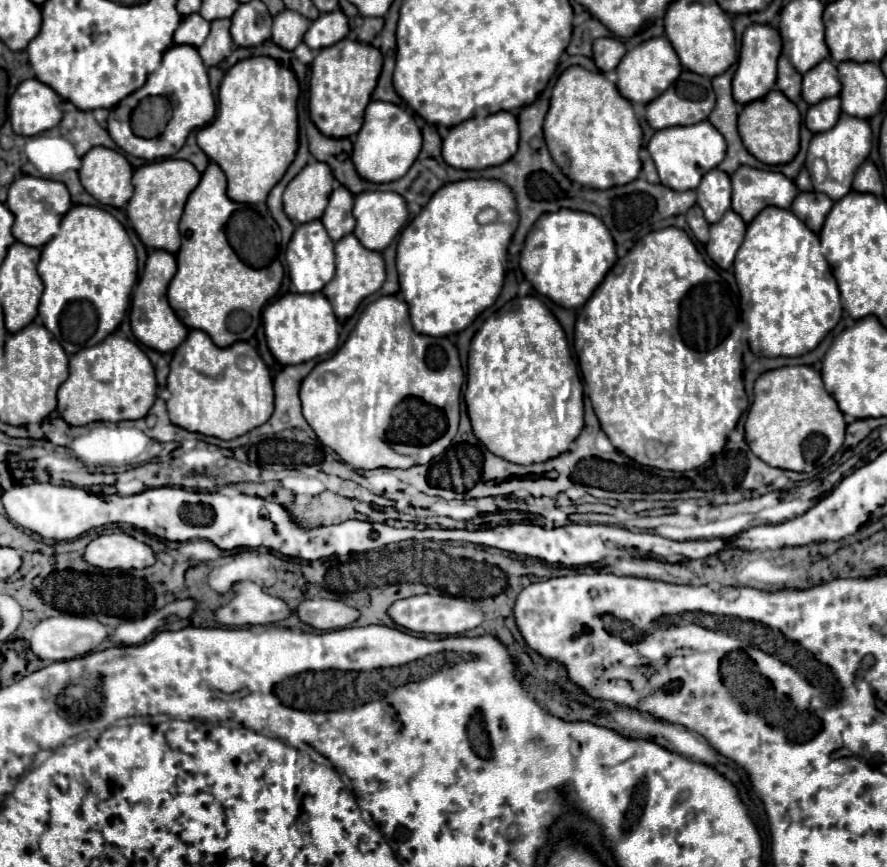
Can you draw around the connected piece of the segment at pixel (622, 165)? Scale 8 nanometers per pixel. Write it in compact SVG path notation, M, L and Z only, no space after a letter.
M571 66L559 76L551 94L543 132L555 164L571 182L593 190L607 190L629 184L639 176L639 150L643 144L639 120L633 106L619 96L615 84L601 72Z

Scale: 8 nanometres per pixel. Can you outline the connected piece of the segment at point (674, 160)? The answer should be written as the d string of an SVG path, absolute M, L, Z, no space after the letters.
M703 120L699 124L691 126L673 126L673 128L663 128L653 134L653 140L649 140L647 150L657 166L659 178L663 186L669 186L671 190L695 190L703 178L705 172L713 170L725 156L727 144L715 128L711 128L711 122Z

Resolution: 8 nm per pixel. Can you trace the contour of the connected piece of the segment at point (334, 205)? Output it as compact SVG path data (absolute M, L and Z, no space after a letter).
M337 186L333 190L333 194L329 198L329 204L325 208L325 214L321 218L321 222L327 228L333 242L351 234L353 228L355 228L355 218L351 214L351 204L353 204L351 192L347 192L347 188L343 188L343 186Z

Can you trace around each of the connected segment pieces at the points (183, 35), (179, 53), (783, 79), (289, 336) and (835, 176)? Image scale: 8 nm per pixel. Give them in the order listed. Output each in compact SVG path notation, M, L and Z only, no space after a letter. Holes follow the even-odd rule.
M191 14L191 16L185 16L179 24L179 28L175 30L175 44L189 44L189 46L195 46L199 48L205 38L209 34L209 22L203 20L199 14Z
M171 46L163 60L161 66L155 68L149 76L147 76L147 84L143 88L139 88L139 92L133 92L131 96L127 96L117 108L113 108L109 112L107 118L107 130L111 134L111 138L115 140L115 144L127 152L129 156L135 158L143 158L143 160L155 160L155 158L167 158L173 156L175 152L181 150L181 146L185 144L189 132L203 128L205 124L209 124L216 115L216 102L214 94L209 88L209 78L207 78L207 68L199 56L199 52L195 48L187 48L187 46ZM145 96L167 96L171 100L173 106L173 118L169 120L165 132L155 139L145 139L135 136L131 132L129 126L129 112L135 108L135 104L139 104L141 98Z
M779 56L779 68L777 68L777 88L789 98L795 100L801 94L801 74L791 68L791 62L787 56Z
M321 292L287 294L283 298L277 298L265 308L263 326L265 326L267 346L281 366L303 364L317 356L329 354L337 348L337 342L339 342L337 318L331 310L329 300Z
M841 114L839 122L829 130L829 132L821 132L815 134L811 144L809 144L809 162L805 162L805 166L817 158L823 158L827 162L827 178L821 184L815 184L815 192L823 192L827 196L831 196L831 200L841 200L847 192L851 192L851 182L855 176L855 170L859 164L865 162L865 158L871 152L871 126L867 120L859 120L855 116L847 116Z

